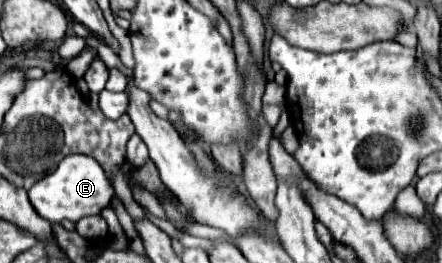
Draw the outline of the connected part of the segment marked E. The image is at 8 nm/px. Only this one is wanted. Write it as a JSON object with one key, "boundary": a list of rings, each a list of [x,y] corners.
{"boundary":[[[68,155],[66,159],[62,159],[60,167],[40,179],[30,191],[28,191],[30,203],[34,205],[34,209],[38,211],[40,217],[44,217],[50,223],[60,223],[62,219],[68,219],[72,223],[76,223],[82,217],[90,217],[90,215],[100,215],[100,211],[104,207],[110,205],[112,197],[114,197],[114,189],[110,185],[110,181],[106,179],[106,173],[102,171],[100,163],[96,163],[92,157],[88,155]]]}

